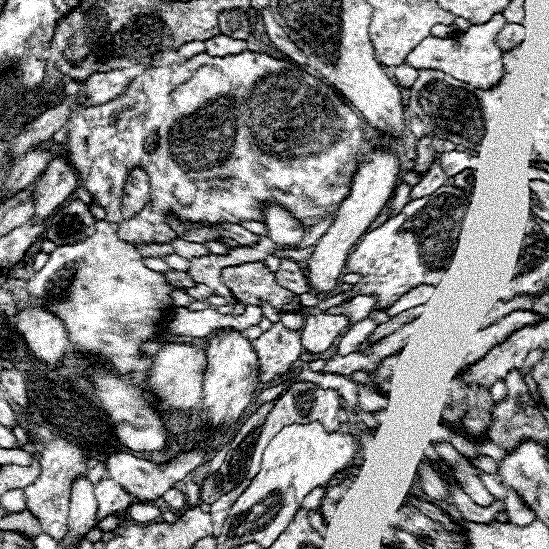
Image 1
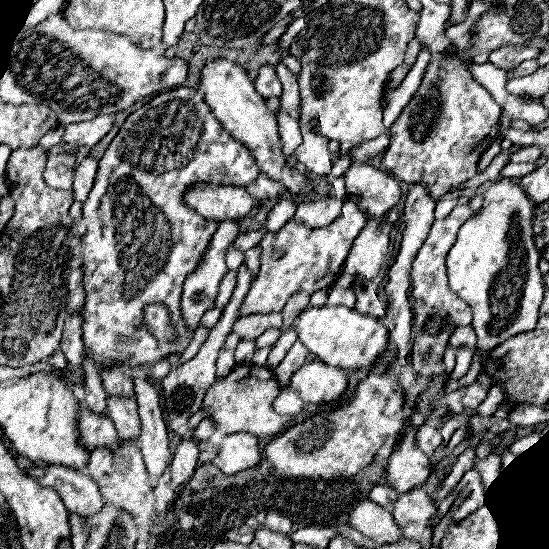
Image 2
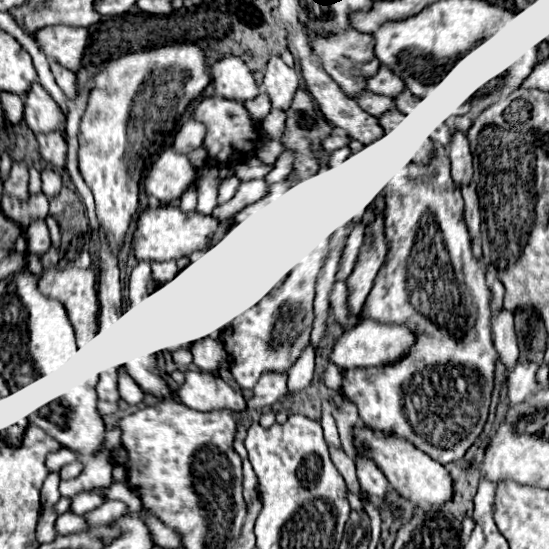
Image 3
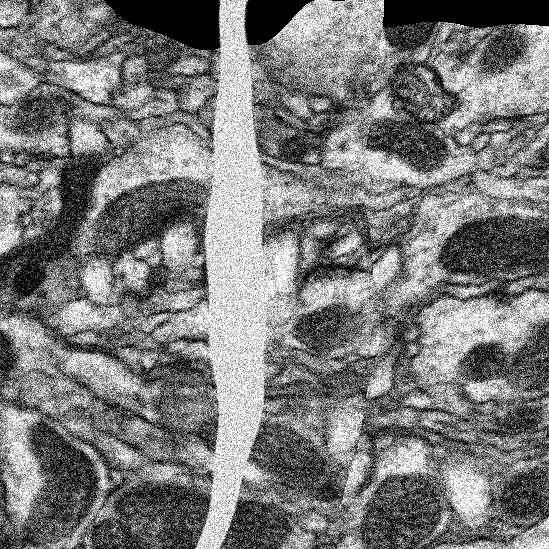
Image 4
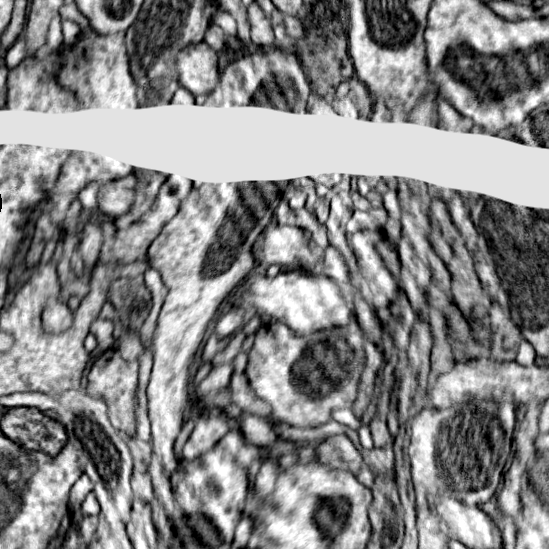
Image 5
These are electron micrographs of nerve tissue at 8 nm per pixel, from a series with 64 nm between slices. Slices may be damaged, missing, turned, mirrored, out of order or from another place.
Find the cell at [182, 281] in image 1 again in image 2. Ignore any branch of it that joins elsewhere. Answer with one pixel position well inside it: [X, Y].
[244, 351]

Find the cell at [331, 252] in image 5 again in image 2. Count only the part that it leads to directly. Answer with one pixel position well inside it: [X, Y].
[295, 257]

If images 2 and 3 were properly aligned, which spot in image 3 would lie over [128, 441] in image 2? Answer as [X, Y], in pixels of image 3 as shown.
[342, 77]

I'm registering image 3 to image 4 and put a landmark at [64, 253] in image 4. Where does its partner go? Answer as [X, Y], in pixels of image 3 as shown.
[222, 35]

